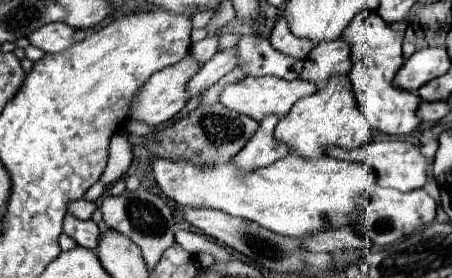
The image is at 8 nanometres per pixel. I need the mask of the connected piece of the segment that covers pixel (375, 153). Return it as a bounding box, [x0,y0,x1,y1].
[329,140,429,192]

